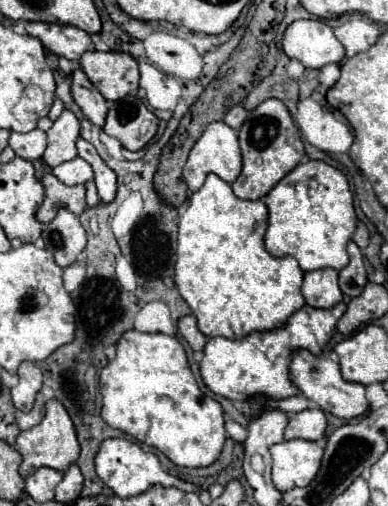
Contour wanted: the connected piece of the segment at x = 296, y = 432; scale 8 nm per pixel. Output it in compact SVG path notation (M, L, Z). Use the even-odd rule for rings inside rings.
M309 408L289 418L289 424L285 428L285 440L303 438L315 442L325 436L325 428L327 428L325 412L319 408Z

